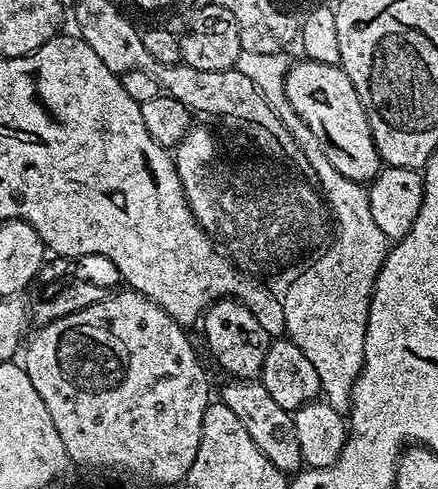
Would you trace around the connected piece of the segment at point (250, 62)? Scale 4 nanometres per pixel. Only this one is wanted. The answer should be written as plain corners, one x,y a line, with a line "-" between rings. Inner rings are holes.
241,51
235,68
254,82
282,120
282,125
290,130
291,137
298,142
298,150
306,154
306,162
310,162
314,170
315,183
334,228
336,224
332,245
305,272
293,278
292,285
282,292
282,299
287,339
295,342
298,350
302,350
302,354
306,354
306,359
314,366
324,403
344,414
352,407
352,387
362,370
372,287
382,262
388,257
390,241
370,214
367,187
359,180
346,178
346,174
340,173
330,163
322,146
318,146
318,137
310,131
306,122
302,122
294,106
290,106
286,94
290,60
286,57
284,52
250,54

